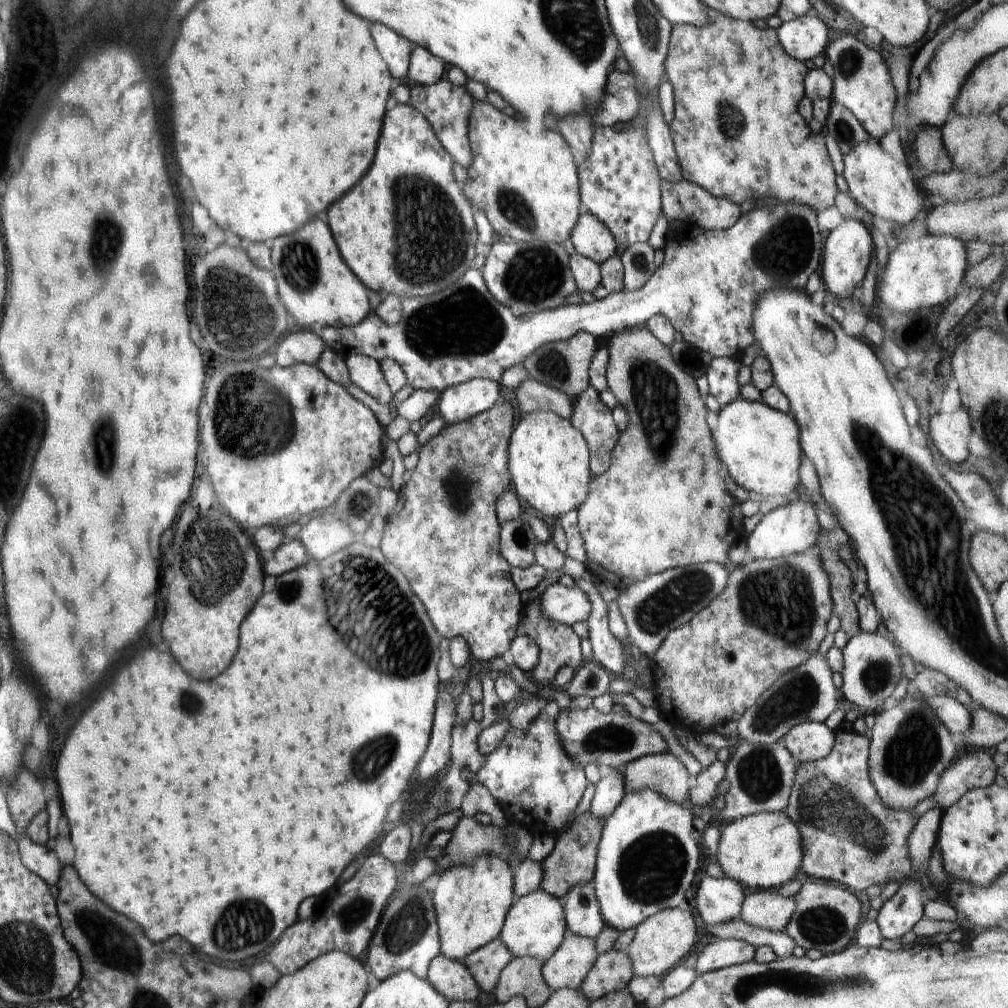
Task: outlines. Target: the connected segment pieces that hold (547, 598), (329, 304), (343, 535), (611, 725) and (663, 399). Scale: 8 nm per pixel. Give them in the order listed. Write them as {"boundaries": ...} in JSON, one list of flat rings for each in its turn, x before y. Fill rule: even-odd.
{"boundaries":[[[550,582,541,594,539,609,548,620,572,626,576,621,586,621,591,611,591,601,586,591,578,587,566,587,561,582]],[[310,220,298,232,266,240,265,245,271,250,278,296,287,314,296,320,298,326,307,329,351,327,372,311,366,294,368,288,340,256,332,232,322,220]],[[333,514,311,518,302,525,299,533,299,539,314,560,322,560,342,550,342,546,348,546,352,542,352,538,354,533,351,528]],[[592,705,588,708,564,708,556,715,554,728,563,751,583,769,586,764,596,763,598,766,610,766,614,770,620,770,637,758,668,750,665,739,651,724,634,718,626,711,621,713,612,710,603,713]],[[644,326,632,327,630,330,623,330,614,333,608,341,607,351,609,363,607,366,607,383,609,390,618,399,620,406,627,412,629,423,627,430,619,432,616,446,611,452,610,468,601,475,593,475,589,484,589,491,582,504,577,508,577,523,580,534,585,542,586,568,591,572,595,581,610,582,618,591,624,590,627,586,640,582,645,578,664,572,674,567,698,563,723,564,730,569,728,564,728,550,736,541,745,540,746,533,743,527,743,512,741,503,732,496,728,490,727,482,720,476,720,459,717,457,715,444,713,441,709,414,704,397,700,395,696,380,693,376,686,374,675,362,669,347,664,346,648,329]]]}

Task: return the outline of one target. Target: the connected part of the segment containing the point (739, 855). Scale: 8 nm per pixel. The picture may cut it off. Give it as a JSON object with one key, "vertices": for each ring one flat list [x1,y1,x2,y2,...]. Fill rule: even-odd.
{"vertices":[[785,811,775,813,756,813,746,815,726,823,721,831,714,861,718,862,728,879,738,881,747,891,778,890,789,883,800,870,802,843,798,827,790,820]]}

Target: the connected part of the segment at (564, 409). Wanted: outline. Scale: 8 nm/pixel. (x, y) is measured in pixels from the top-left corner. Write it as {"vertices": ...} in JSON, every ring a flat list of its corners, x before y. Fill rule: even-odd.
{"vertices":[[524,379,514,392,520,410,526,414,549,410,567,419,571,417,575,401,562,391,550,388,537,380]]}

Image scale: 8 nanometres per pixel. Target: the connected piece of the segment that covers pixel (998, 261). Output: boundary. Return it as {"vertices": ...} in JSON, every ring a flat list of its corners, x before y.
{"vertices":[[994,246,993,253,976,266,968,268,963,281,972,288,982,289,984,292,1002,274,1006,261,1002,255,1002,247]]}

